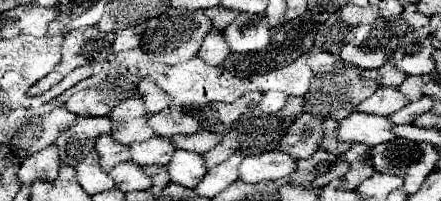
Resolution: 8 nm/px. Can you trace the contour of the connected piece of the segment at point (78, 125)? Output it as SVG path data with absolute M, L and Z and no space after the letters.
M80 117L56 139L60 159L64 165L78 165L82 157L86 157L100 135L110 133L112 121L110 117Z

